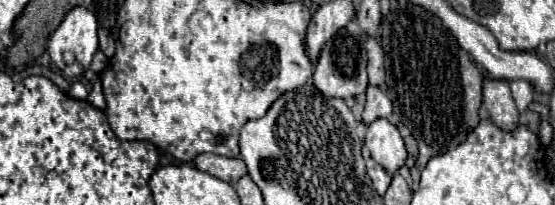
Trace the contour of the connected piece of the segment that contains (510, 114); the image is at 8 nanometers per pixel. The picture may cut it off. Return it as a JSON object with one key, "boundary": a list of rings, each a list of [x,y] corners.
{"boundary":[[[486,76],[482,88],[484,102],[480,106],[480,118],[494,120],[494,124],[506,130],[514,128],[514,124],[518,124],[518,108],[512,100],[510,86],[504,80],[494,80]]]}

